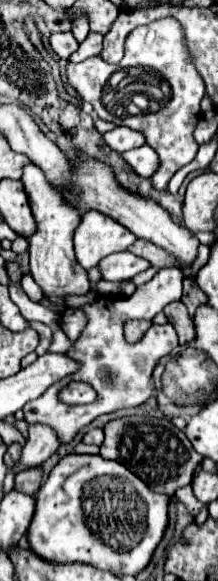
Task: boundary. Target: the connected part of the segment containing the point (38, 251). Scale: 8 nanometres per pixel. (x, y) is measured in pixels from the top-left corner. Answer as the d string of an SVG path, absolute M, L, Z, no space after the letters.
M35 164L23 166L21 182L25 184L25 192L29 196L29 204L37 220L37 232L31 238L27 238L29 254L31 254L31 276L37 282L37 286L43 290L43 296L53 304L53 312L57 314L57 322L61 324L63 320L61 316L67 310L65 298L73 294L79 296L79 294L89 292L87 270L83 270L77 264L77 258L73 252L73 230L79 224L81 212L65 204L65 200L61 200L59 192L51 188L51 184L45 180L43 172Z

